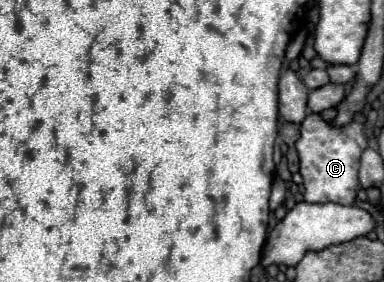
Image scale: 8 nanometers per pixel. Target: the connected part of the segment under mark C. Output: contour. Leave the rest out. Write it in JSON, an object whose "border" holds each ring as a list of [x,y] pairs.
{"border":[[[308,113],[308,117],[302,121],[300,139],[296,143],[300,155],[300,175],[304,177],[304,201],[352,205],[356,201],[356,191],[360,187],[360,155],[366,147],[368,139],[364,135],[364,125],[360,121],[336,127],[330,121],[324,121],[320,113]]]}

